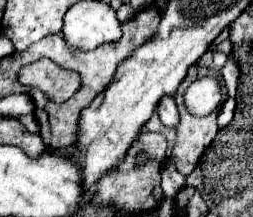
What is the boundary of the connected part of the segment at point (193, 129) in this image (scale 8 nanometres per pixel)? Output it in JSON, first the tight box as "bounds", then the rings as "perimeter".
{"bounds":[170,65,218,176],"perimeter":[[[192,65],[186,77],[182,80],[182,84],[178,86],[176,96],[174,96],[178,112],[180,112],[180,124],[176,128],[178,140],[176,140],[176,146],[172,150],[170,160],[176,164],[178,172],[184,174],[184,176],[192,174],[202,152],[210,146],[210,142],[214,140],[214,136],[218,132],[218,122],[216,122],[218,114],[210,114],[206,118],[196,118],[196,116],[188,114],[188,110],[184,106],[184,92],[190,86],[190,82],[196,80],[196,78],[209,75],[209,71],[209,68]]]}

